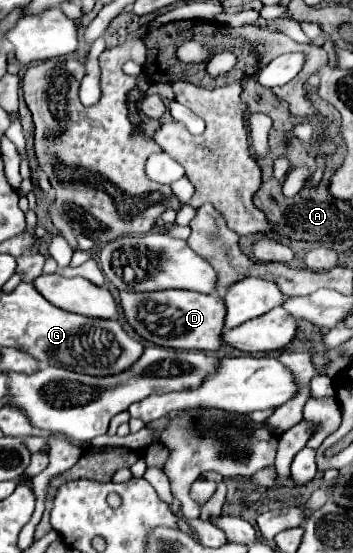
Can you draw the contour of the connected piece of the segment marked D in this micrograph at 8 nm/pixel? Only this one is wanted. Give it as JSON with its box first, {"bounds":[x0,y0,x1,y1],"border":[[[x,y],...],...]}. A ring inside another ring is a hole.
{"bounds":[119,290,225,350],"border":[[[187,290],[119,292],[119,296],[125,320],[145,342],[177,350],[219,350],[225,306],[217,296]]]}

